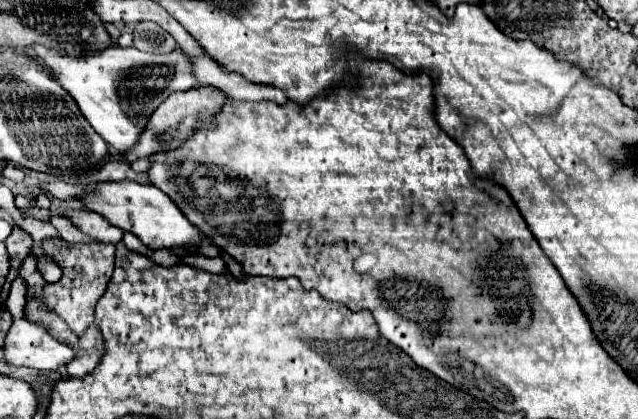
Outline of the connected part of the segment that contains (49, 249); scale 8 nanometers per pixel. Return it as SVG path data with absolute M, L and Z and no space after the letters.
M56 237L56 239L46 239L44 241L44 249L48 255L52 255L64 269L64 275L58 283L50 285L46 283L38 269L36 269L36 259L34 255L30 255L24 265L20 267L20 277L24 277L24 281L28 283L28 295L26 299L40 299L42 303L46 303L46 307L50 311L56 311L66 323L68 327L82 337L84 331L94 323L94 307L96 301L104 295L106 285L110 283L112 271L114 271L114 245L110 243L92 243L92 245L74 245L72 251L68 251L66 243Z

